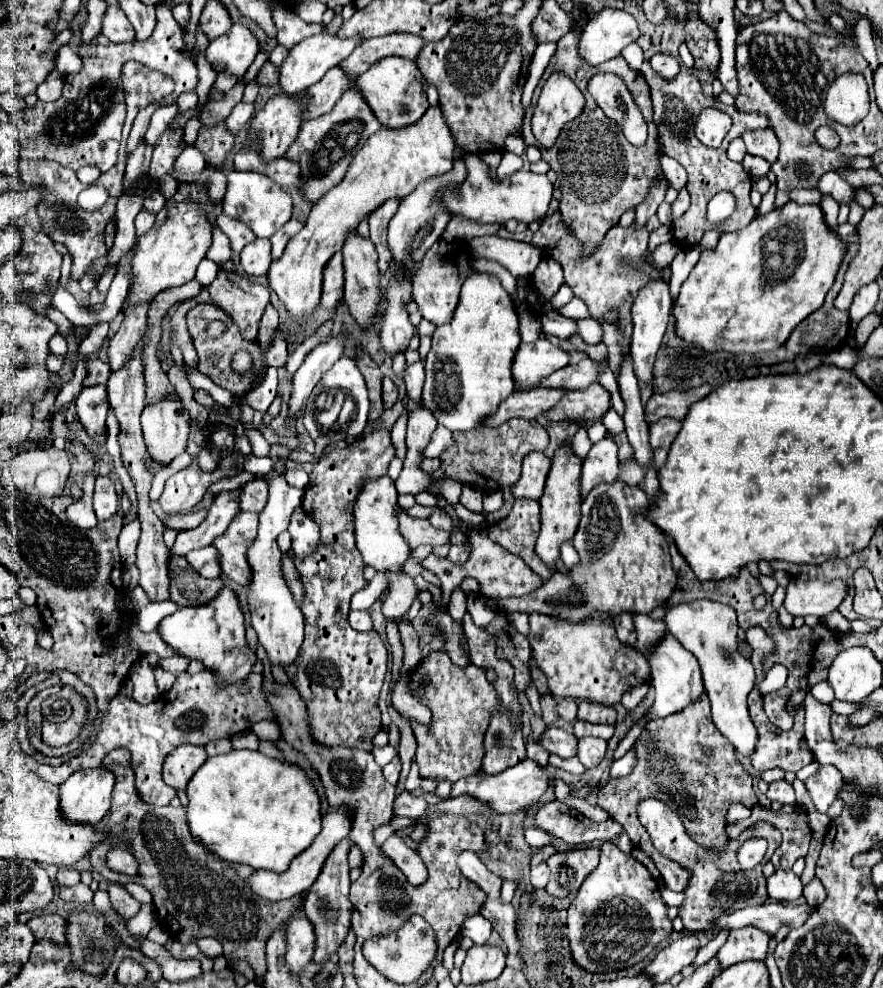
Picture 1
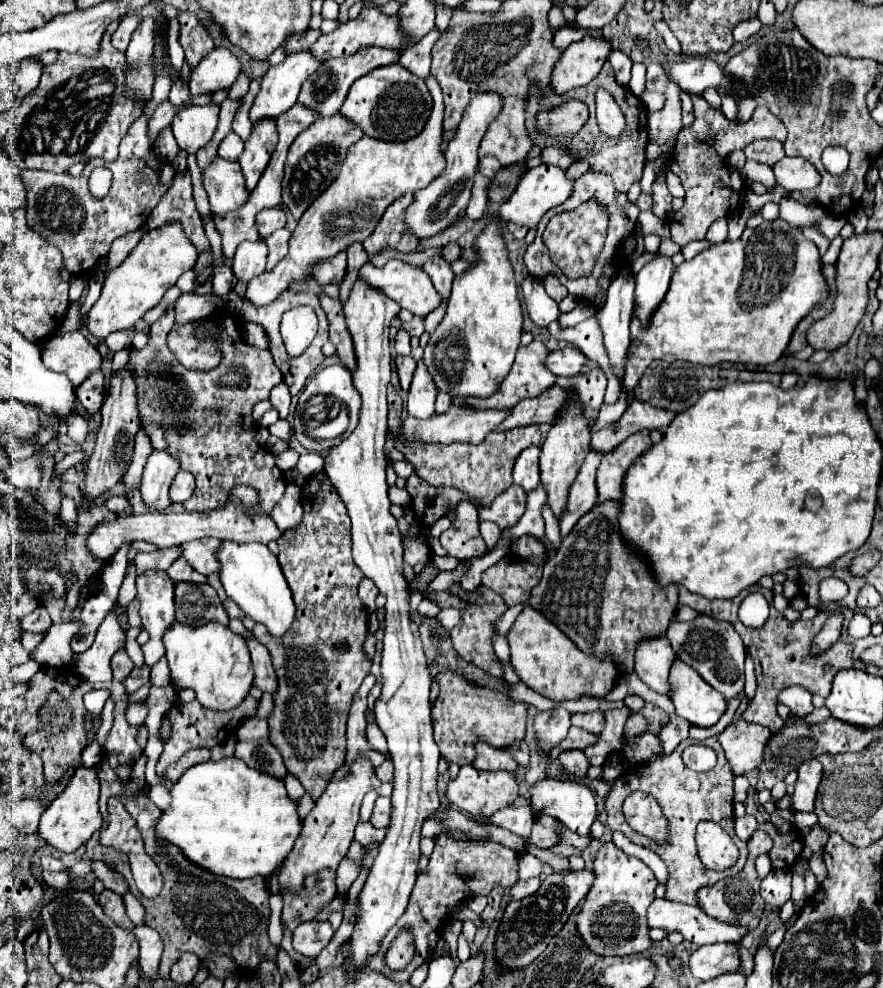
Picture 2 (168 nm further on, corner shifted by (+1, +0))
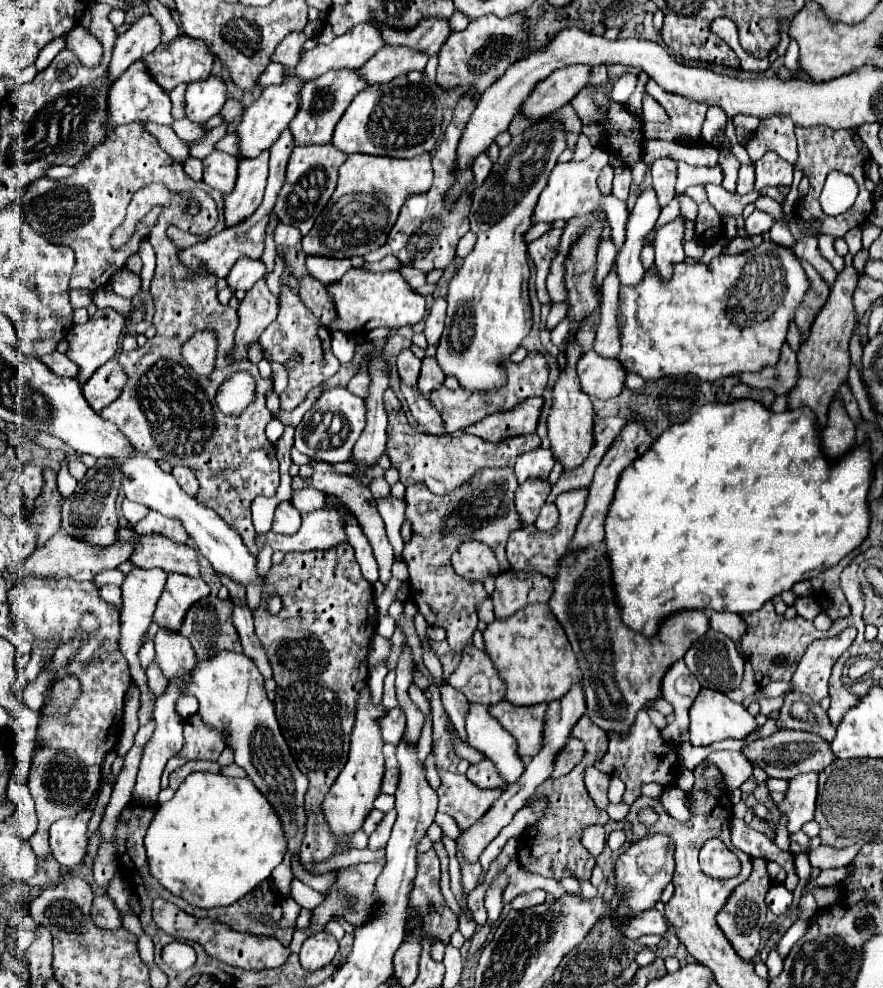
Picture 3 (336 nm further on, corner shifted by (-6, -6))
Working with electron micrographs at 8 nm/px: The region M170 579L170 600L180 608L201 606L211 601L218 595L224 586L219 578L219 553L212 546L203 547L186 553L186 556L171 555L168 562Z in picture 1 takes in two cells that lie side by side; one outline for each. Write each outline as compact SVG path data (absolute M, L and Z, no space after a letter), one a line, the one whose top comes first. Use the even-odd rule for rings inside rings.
M212 546L186 553L185 560L202 577L215 579L220 576L219 553Z
M171 555L168 567L170 600L180 608L211 603L224 586L221 578L207 579L199 575L185 556Z

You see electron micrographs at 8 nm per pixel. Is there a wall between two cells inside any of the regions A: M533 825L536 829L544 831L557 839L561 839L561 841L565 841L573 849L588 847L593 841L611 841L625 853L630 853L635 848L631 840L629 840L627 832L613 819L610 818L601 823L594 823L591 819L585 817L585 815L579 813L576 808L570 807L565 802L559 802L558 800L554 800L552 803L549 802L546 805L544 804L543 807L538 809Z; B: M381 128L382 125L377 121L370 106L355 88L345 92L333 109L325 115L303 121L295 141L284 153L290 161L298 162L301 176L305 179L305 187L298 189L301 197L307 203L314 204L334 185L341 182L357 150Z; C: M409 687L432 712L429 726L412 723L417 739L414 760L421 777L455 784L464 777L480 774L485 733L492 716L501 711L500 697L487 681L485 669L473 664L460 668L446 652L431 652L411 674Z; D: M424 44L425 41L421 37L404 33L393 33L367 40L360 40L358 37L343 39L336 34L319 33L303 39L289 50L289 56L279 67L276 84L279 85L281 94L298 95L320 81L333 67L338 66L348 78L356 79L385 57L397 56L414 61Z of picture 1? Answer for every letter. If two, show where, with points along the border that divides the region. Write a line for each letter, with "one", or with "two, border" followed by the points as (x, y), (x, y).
A: one
B: one
C: one
D: two, border (362, 40), (349, 54), (338, 65)

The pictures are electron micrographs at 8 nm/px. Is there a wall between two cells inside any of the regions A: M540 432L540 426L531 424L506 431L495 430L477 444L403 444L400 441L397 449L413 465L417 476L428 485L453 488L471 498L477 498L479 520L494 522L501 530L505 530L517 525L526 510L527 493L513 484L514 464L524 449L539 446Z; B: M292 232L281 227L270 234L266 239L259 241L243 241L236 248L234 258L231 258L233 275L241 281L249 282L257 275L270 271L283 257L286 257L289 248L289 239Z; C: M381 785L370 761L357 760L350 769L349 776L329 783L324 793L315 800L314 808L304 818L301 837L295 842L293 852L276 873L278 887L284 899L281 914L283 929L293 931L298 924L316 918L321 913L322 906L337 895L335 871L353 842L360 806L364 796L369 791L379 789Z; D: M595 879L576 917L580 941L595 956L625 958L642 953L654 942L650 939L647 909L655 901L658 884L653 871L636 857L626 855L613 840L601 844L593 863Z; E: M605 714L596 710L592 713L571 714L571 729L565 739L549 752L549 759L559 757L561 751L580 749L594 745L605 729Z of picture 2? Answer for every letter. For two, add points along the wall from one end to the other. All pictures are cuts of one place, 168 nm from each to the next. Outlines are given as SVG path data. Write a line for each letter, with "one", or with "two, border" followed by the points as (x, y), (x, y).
A: two, border (513, 484), (487, 506), (479, 508)
B: two, border (264, 240), (267, 249), (266, 269)
C: two, border (334, 872), (331, 869), (317, 872), (304, 882), (304, 887), (299, 892), (282, 893)
D: one
E: two, border (571, 726), (575, 725), (589, 732), (599, 734)

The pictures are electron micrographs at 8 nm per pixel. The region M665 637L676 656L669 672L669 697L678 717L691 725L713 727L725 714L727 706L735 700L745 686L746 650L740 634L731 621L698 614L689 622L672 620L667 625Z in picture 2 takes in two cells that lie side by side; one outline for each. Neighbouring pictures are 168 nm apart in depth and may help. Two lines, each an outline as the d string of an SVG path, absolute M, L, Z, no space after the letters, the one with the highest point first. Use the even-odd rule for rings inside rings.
M698 614L689 622L672 620L667 625L665 637L670 641L676 656L691 665L706 683L722 694L727 705L731 704L740 692L744 692L746 650L740 634L736 632L731 621L706 614Z
M675 656L669 672L669 697L678 717L691 725L713 727L725 714L727 703L722 694L679 657Z

